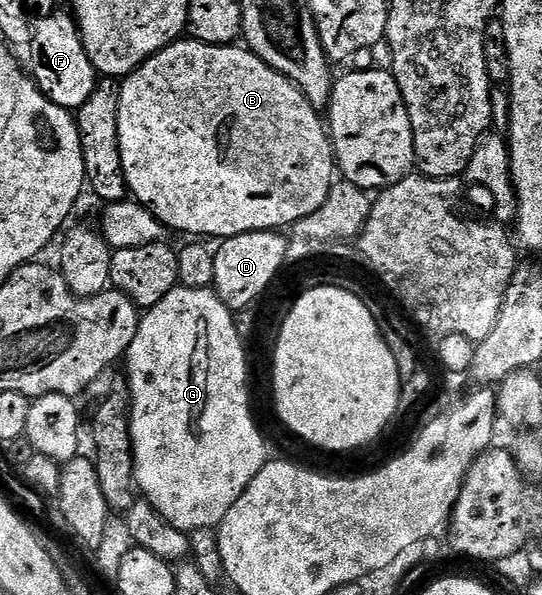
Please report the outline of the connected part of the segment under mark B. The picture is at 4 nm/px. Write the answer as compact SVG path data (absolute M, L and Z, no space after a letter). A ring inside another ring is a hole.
M179 39L165 45L159 53L155 53L125 78L118 91L118 146L129 196L149 209L167 230L191 233L194 239L225 239L245 233L282 231L285 225L286 228L293 227L300 219L316 212L332 188L332 153L328 148L328 133L323 118L322 121L318 118L317 111L310 106L309 99L302 92L290 78L275 71L271 65L266 65L241 44L209 45L193 39Z

